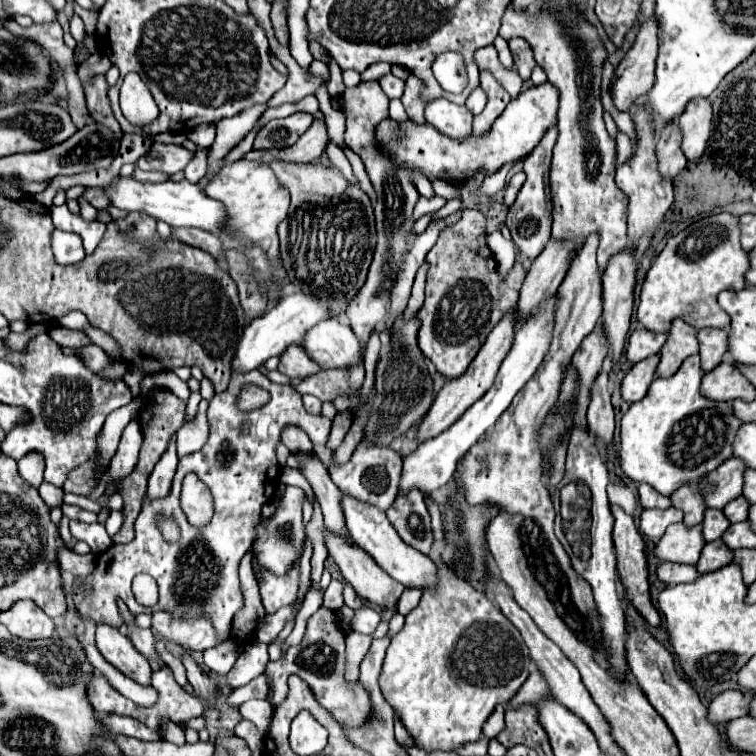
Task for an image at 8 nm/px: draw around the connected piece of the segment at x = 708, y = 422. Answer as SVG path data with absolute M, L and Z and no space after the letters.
M691 355L673 377L657 377L649 385L645 399L627 409L621 419L619 463L629 479L647 483L661 495L671 495L689 481L701 481L733 455L731 443L741 421L733 415L731 403L709 401L699 393L701 377L699 357Z

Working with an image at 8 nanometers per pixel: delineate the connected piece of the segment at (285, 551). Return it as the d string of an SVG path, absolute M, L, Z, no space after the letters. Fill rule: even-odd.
M287 487L283 499L279 501L277 513L271 519L263 519L263 523L257 527L257 539L253 543L253 555L257 557L257 561L263 567L271 569L277 575L285 575L303 551L303 539L305 539L305 527L301 521L303 501L305 501L303 489Z

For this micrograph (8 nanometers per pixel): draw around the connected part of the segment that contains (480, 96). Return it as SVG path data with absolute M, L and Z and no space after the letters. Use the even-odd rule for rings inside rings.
M477 87L477 89L469 95L469 99L467 99L467 107L469 107L469 111L471 111L473 115L481 113L483 107L485 107L485 103L487 103L487 97L485 97L485 93L483 93L479 87Z

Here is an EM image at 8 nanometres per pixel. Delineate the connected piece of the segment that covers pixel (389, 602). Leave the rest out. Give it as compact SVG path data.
M325 531L325 535L327 535L327 541L325 541L325 543L327 543L329 555L335 559L335 563L339 565L339 569L341 569L345 581L357 591L357 595L359 595L361 599L369 601L371 605L379 605L381 609L391 609L391 611L395 611L397 599L399 599L399 595L403 593L405 587L403 587L401 583L397 583L395 579L391 579L385 571L381 571L379 565L369 557L369 553L365 553L361 547L353 545L353 541L349 543L349 541L341 539L341 537L335 537L335 535L329 533L329 531Z

